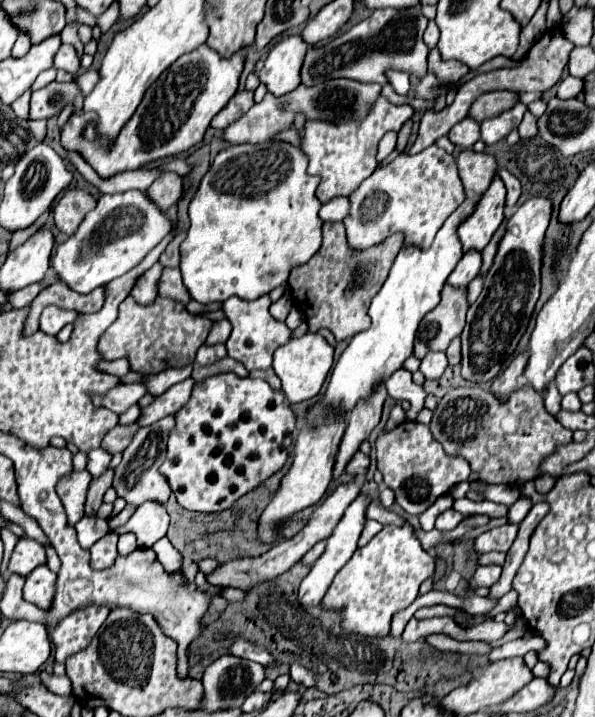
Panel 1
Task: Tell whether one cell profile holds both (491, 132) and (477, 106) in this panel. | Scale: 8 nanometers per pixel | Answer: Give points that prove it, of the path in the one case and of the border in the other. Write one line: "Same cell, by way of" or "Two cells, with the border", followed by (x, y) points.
Two cells, with the border (480, 124), (482, 123), (482, 121), (485, 121), (486, 119), (496, 117), (497, 114), (503, 113), (505, 110), (511, 109), (517, 102)

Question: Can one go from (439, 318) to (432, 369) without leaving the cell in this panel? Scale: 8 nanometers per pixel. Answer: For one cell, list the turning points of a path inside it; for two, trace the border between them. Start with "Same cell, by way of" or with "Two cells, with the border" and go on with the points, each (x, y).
Two cells, with the border (422, 360), (430, 351), (445, 352)

